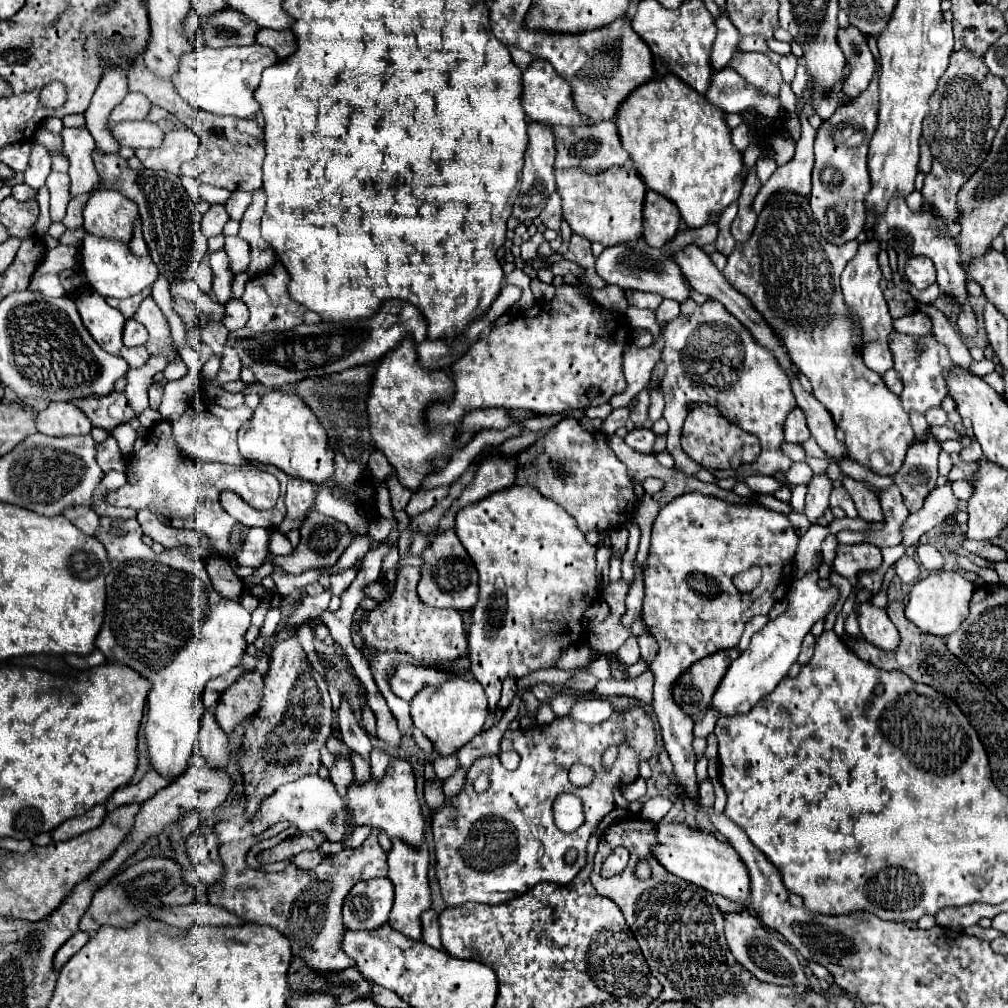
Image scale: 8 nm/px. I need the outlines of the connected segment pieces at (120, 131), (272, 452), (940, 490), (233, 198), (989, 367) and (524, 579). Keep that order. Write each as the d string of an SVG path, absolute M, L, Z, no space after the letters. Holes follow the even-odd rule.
M150 121L114 123L112 135L120 147L132 147L132 149L160 147L164 139L164 131L156 123L150 123Z
M270 391L262 395L252 419L246 421L246 425L242 425L238 431L238 447L246 459L276 465L286 475L302 477L316 485L334 473L334 449L330 447L326 429L314 411L292 393Z
M950 481L942 487L936 487L930 491L930 495L924 499L924 505L920 511L910 513L904 527L902 527L902 545L918 545L920 537L926 535L930 529L944 523L948 515L954 515L958 511L958 499L954 497L950 489Z
M234 191L230 195L230 199L226 201L226 211L228 211L230 219L240 221L248 205L250 205L250 193L246 193L246 191Z
M982 359L978 363L972 363L972 367L970 367L970 371L974 375L986 375L986 373L992 373L994 369L996 369L996 365L992 363L992 359Z
M512 485L496 491L476 503L462 507L456 513L454 531L466 551L470 553L480 575L480 597L472 609L474 625L468 633L472 675L484 687L490 713L498 711L502 681L508 675L524 677L536 669L552 667L560 653L570 643L580 643L586 635L584 609L590 601L600 597L596 581L596 547L578 531L574 517L570 517L558 503L540 495L536 487ZM496 581L504 581L504 589L496 589Z

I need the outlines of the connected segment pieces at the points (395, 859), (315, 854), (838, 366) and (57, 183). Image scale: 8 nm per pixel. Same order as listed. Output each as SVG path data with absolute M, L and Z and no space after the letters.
M402 839L392 841L392 849L388 853L388 879L394 885L394 907L390 911L390 921L396 931L402 931L410 939L422 939L422 923L420 913L430 909L430 885L428 885L428 845L422 843L418 849L402 843Z
M318 849L316 851L302 851L296 855L294 865L300 869L314 869L322 859L324 859L324 855Z
M780 191L766 201L750 239L744 243L736 243L734 251L728 255L724 277L738 293L750 299L752 307L766 319L766 323L774 331L778 331L792 363L796 363L798 369L812 383L814 397L830 411L836 427L846 433L846 447L850 451L850 457L870 467L878 475L896 475L906 457L908 445L914 439L908 413L904 411L900 397L896 397L886 387L882 375L870 371L864 365L862 329L852 319L852 315L838 315L830 311L830 307L834 307L834 295L830 295L830 281L840 281L840 273L844 271L846 263L856 255L856 249L856 239L844 245L832 245L830 241L822 239L818 231L818 221L810 211L808 197L790 191Z
M52 171L46 179L46 187L50 191L50 219L62 221L66 215L66 205L68 205L68 189L70 189L68 175Z

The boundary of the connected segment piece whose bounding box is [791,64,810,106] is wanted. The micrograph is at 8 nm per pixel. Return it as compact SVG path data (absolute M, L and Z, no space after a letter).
M799 64L796 69L796 75L791 83L792 90L794 91L798 104L802 106L802 96L805 96L805 91L808 89L809 74L804 65Z

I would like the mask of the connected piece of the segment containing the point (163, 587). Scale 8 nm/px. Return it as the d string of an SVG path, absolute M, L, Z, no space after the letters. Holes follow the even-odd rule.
M100 517L100 527L98 527L98 535L94 535L106 549L108 553L108 559L112 563L112 571L108 573L106 577L106 613L104 613L104 625L102 625L102 631L96 639L96 647L106 655L106 659L110 661L120 661L132 669L136 669L142 677L146 677L150 683L152 683L152 691L148 693L150 695L150 711L148 711L148 723L146 723L146 743L148 743L148 751L150 751L150 761L152 761L152 767L156 771L160 771L162 775L172 775L172 777L178 777L182 775L186 769L188 769L188 759L192 755L192 749L194 749L194 743L196 743L196 737L198 737L198 729L200 729L200 721L202 721L202 713L204 713L204 703L202 703L202 693L204 693L204 687L210 679L216 679L220 675L224 675L226 671L230 671L232 667L236 667L244 653L246 653L246 631L250 629L250 611L246 611L238 601L230 601L230 599L224 599L222 595L218 595L210 583L210 577L208 577L208 571L206 571L206 563L196 557L192 551L184 551L184 549L190 549L190 547L174 547L174 549L166 549L164 553L156 555L148 545L142 543L142 529L138 525L136 519L106 519L106 517ZM112 527L122 527L126 531L124 537L114 537L110 535L110 529Z

